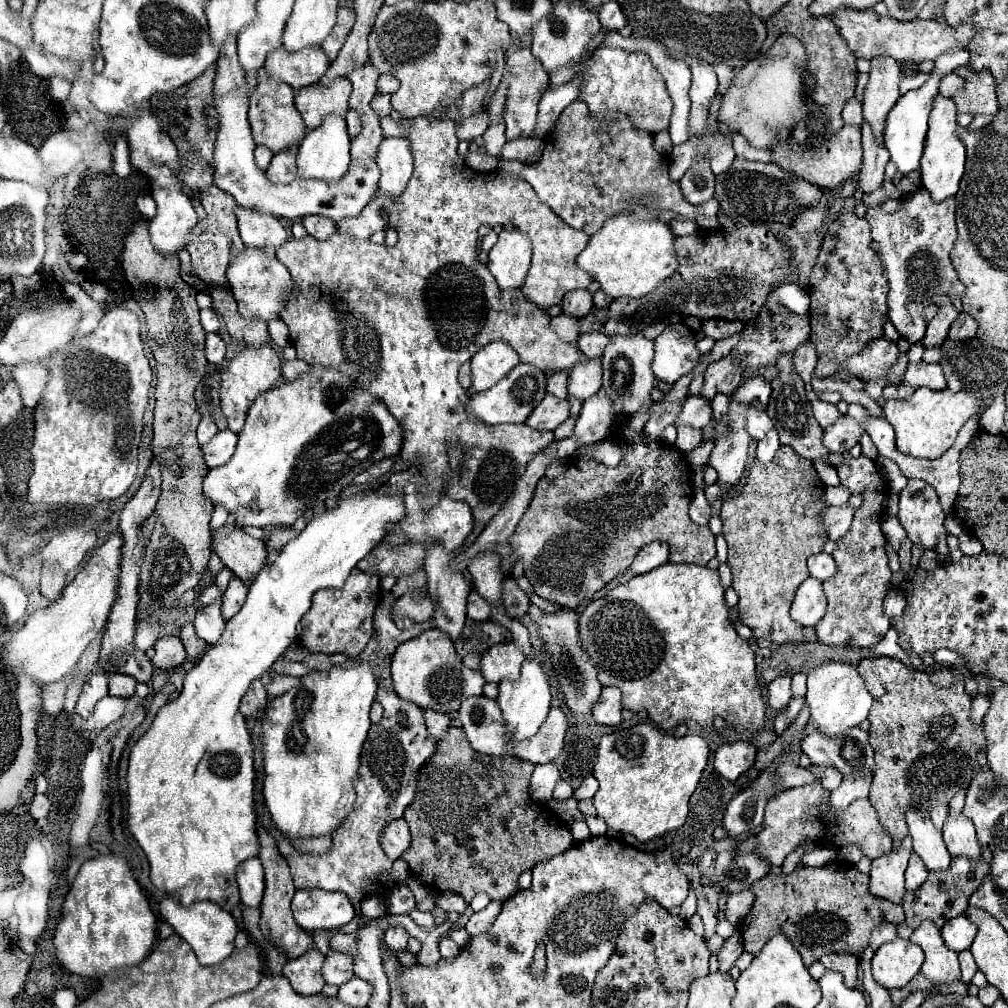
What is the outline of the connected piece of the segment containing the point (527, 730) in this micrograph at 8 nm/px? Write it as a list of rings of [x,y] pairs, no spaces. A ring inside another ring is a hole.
[[[525,660],[521,666],[519,680],[499,682],[497,704],[501,706],[509,740],[513,740],[513,742],[529,740],[539,730],[539,726],[545,722],[547,712],[549,712],[549,704],[551,704],[551,692],[549,692],[549,684],[547,684],[543,668],[535,660]]]

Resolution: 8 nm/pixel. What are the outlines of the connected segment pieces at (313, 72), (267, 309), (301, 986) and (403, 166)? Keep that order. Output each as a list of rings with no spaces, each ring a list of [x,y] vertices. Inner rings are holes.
[[[309,46],[299,52],[285,52],[283,48],[277,48],[275,52],[269,52],[265,60],[269,78],[283,80],[293,86],[293,90],[315,84],[327,68],[329,60],[321,46]]]
[[[247,248],[241,252],[227,270],[229,286],[233,296],[237,298],[239,312],[243,318],[257,318],[263,322],[279,318],[279,312],[285,308],[285,300],[293,290],[293,278],[289,270],[275,258],[267,256],[259,248]]]
[[[311,948],[303,956],[289,960],[283,966],[283,974],[291,980],[291,986],[295,988],[295,992],[305,996],[319,994],[325,986],[325,980],[321,974],[323,962],[325,962],[325,956],[319,950]]]
[[[385,138],[379,146],[377,166],[381,170],[379,188],[387,196],[397,196],[413,172],[413,156],[407,138]]]

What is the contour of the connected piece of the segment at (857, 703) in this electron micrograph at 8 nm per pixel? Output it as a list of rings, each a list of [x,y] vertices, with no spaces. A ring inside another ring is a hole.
[[[823,662],[807,674],[807,706],[809,720],[817,726],[817,730],[825,736],[837,736],[853,726],[859,726],[871,708],[871,694],[867,692],[859,672],[851,664],[841,662]]]

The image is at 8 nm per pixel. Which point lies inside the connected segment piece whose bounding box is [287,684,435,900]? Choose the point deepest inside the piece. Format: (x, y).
(395, 749)

